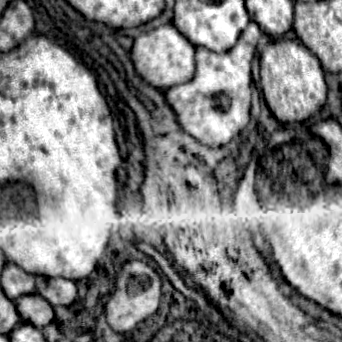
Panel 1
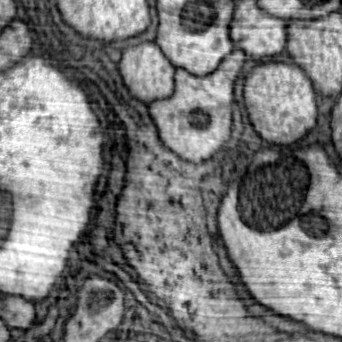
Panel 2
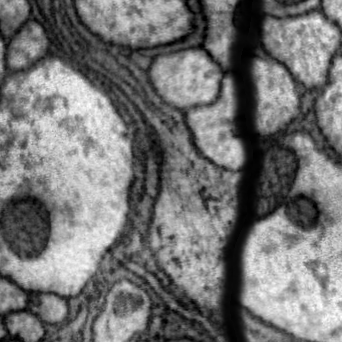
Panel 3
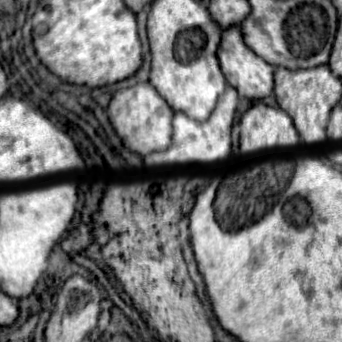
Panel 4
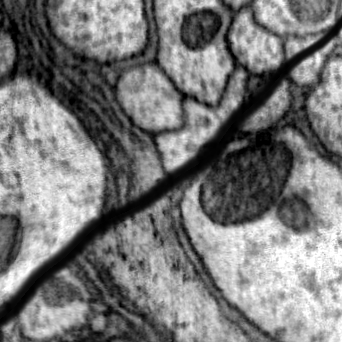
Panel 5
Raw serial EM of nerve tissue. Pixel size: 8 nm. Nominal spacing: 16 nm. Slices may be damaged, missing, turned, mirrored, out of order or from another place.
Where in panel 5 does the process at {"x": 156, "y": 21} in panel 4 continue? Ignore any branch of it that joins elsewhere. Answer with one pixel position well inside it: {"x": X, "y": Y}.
{"x": 191, "y": 22}

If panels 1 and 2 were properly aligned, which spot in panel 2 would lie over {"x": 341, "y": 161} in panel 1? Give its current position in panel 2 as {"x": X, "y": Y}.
{"x": 319, "y": 193}

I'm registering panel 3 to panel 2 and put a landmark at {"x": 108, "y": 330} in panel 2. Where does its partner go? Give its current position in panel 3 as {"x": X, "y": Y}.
{"x": 134, "y": 334}

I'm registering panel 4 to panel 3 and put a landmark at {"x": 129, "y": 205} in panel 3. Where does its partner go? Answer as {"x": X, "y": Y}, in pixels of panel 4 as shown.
{"x": 79, "y": 196}

